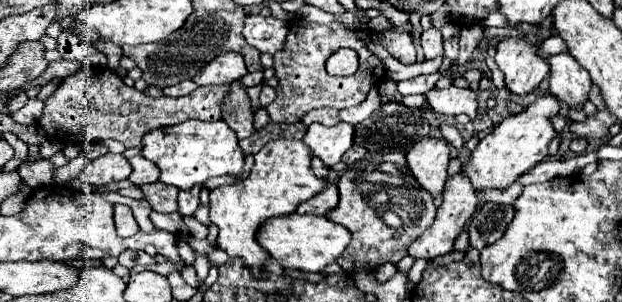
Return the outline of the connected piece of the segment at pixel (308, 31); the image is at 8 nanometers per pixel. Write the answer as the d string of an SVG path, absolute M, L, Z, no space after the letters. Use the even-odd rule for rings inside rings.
M302 19L290 23L286 45L276 55L274 71L276 71L276 77L280 79L280 83L276 87L278 97L274 103L270 103L266 107L268 115L274 123L296 123L302 119L302 115L306 115L308 111L318 109L318 107L346 109L352 105L360 105L366 99L368 89L374 83L376 85L382 83L386 77L380 59L376 55L372 55L366 49L366 45L360 39L356 39L356 35L352 31L348 31L340 23L318 25L318 23L310 23L310 21L302 21ZM342 47L350 47L360 55L360 67L350 77L332 77L326 73L324 63L334 51L338 51Z

